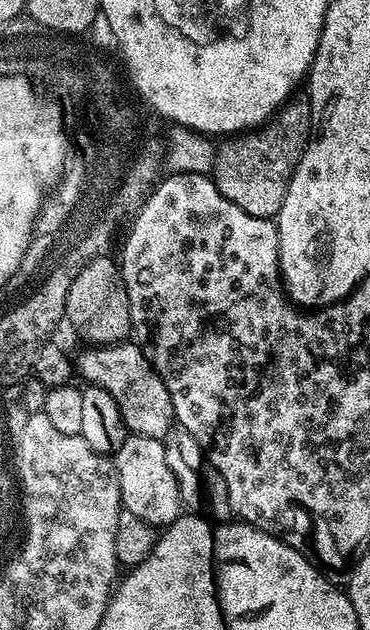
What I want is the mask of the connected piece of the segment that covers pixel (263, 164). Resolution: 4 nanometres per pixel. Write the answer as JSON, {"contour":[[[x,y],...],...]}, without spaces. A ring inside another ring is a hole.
{"contour":[[[296,94],[261,128],[236,134],[218,145],[213,171],[215,185],[245,214],[266,220],[278,217],[303,151],[311,143],[313,121],[311,102],[306,95]]]}

